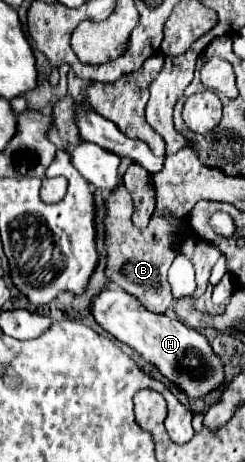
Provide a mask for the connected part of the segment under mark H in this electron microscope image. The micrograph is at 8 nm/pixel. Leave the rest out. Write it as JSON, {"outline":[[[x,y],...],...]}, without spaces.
{"outline":[[[109,288],[93,300],[95,320],[113,334],[119,342],[127,344],[141,358],[153,364],[169,382],[177,384],[189,398],[201,398],[225,382],[225,368],[221,358],[213,352],[205,334],[185,326],[181,320],[149,312],[137,298],[119,288]]]}

